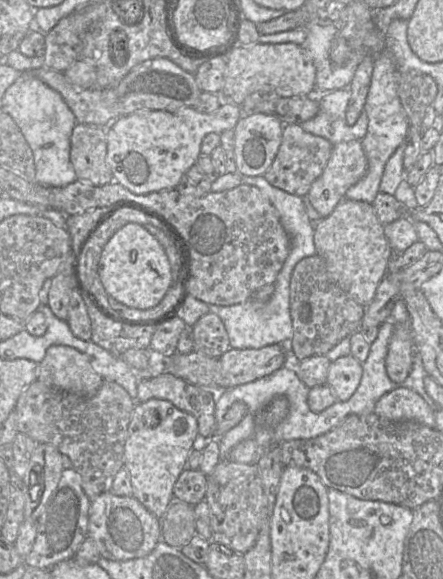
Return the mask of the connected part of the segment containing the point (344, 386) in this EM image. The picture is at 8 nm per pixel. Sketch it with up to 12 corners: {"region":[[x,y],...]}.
{"region":[[349,354],[331,361],[326,384],[337,401],[358,388],[362,363]]}

